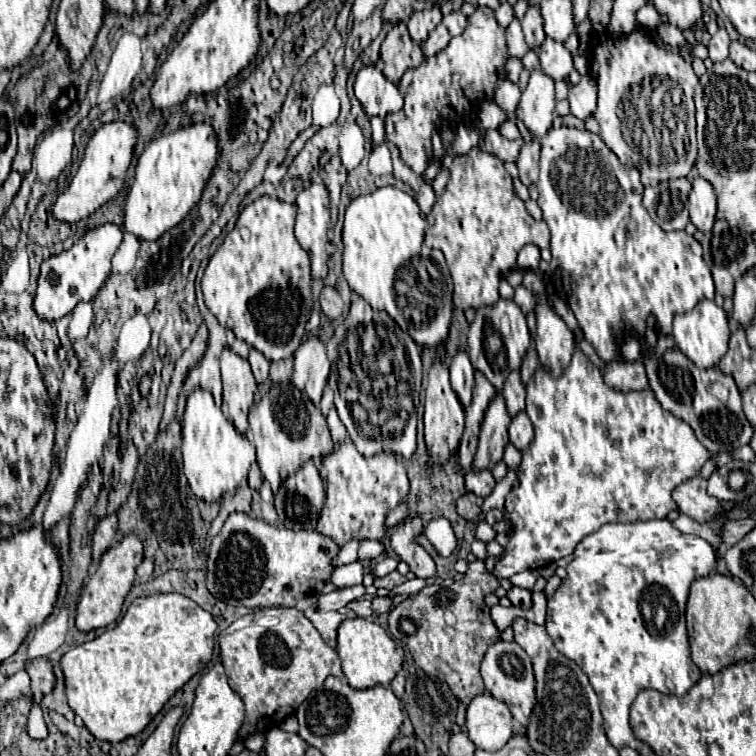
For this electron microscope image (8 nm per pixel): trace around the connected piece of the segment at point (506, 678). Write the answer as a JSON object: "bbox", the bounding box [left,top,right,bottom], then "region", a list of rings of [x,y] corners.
{"bbox":[481,642,535,724],"region":[[[495,642],[487,648],[485,658],[481,662],[481,678],[485,682],[485,688],[499,700],[503,700],[513,718],[519,724],[527,724],[529,714],[535,706],[535,676],[533,676],[533,668],[531,668],[531,660],[525,654],[525,650],[517,644],[517,642]]]}

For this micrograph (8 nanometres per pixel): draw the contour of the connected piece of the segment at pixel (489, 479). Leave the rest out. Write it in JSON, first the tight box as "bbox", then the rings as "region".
{"bbox":[464,470,495,498],"region":[[[481,470],[481,472],[469,472],[464,477],[465,488],[481,498],[487,498],[495,486],[495,478],[491,476],[489,470]]]}

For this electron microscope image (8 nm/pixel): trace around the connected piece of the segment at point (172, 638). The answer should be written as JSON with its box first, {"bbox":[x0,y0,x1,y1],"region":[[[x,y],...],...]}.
{"bbox":[61,594,217,742],"region":[[[155,594],[137,598],[127,608],[125,616],[115,628],[105,630],[95,640],[89,640],[61,658],[67,698],[71,710],[83,718],[87,730],[97,740],[121,742],[129,736],[139,734],[163,704],[197,672],[207,666],[205,658],[211,658],[215,644],[217,622],[213,616],[183,594]]]}

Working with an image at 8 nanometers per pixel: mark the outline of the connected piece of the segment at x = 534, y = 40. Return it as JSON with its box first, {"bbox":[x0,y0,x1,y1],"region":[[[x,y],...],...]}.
{"bbox":[521,6,545,48],"region":[[[537,6],[529,8],[525,18],[521,20],[523,24],[523,34],[525,34],[525,42],[531,46],[531,48],[539,48],[545,40],[545,32],[543,32],[543,20],[541,20],[541,14],[537,10]]]}

